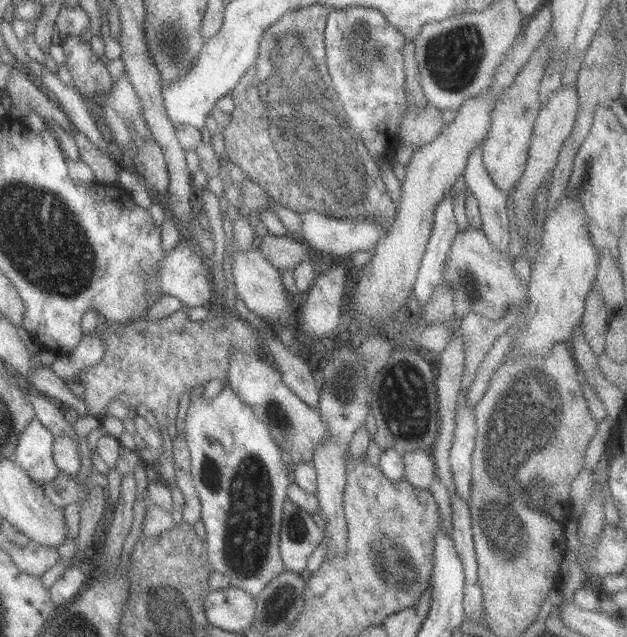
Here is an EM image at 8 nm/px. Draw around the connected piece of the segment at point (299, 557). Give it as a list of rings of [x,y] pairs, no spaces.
[[[284,501],[282,505],[282,519],[279,529],[279,556],[283,570],[299,574],[305,568],[308,557],[322,541],[323,531],[312,520],[312,517],[302,509]]]

